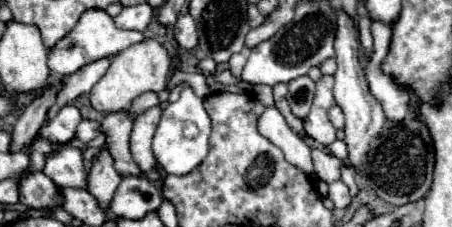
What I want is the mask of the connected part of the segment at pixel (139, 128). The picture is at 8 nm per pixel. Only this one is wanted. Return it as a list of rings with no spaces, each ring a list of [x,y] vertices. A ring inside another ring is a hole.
[[[152,107],[152,109],[144,111],[142,115],[138,115],[134,121],[132,137],[130,137],[132,157],[134,157],[136,165],[142,169],[142,175],[148,177],[150,181],[160,179],[158,163],[156,163],[156,157],[152,153],[152,139],[154,139],[160,115],[162,115],[160,107]]]

